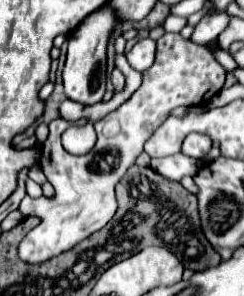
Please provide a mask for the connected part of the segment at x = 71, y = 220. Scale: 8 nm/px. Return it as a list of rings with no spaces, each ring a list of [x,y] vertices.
[[[168,34],[158,40],[156,62],[146,72],[142,72],[142,86],[132,94],[132,98],[118,110],[108,112],[104,118],[94,122],[98,142],[88,154],[70,156],[68,152],[64,152],[60,136],[70,126],[70,122],[62,118],[52,120],[50,134],[42,144],[40,160],[48,160],[48,164],[40,166],[48,182],[54,186],[56,196],[22,200],[18,210],[26,216],[38,216],[42,222],[20,242],[20,258],[24,258],[24,262],[28,264],[46,262],[48,258],[70,250],[90,234],[98,232],[104,224],[108,224],[116,212],[114,188],[142,152],[144,142],[168,118],[172,108],[206,104],[224,86],[224,76],[226,70],[216,58],[210,58],[210,52],[204,46],[184,40],[180,34]]]

